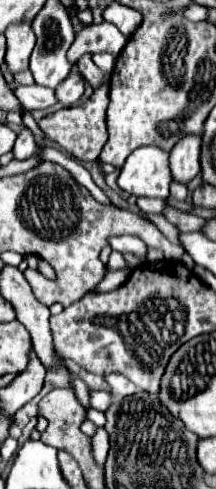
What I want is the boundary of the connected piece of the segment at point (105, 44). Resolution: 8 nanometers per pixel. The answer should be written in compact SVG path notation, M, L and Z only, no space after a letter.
M90 24L88 28L76 32L76 40L68 50L68 60L74 64L80 56L94 52L110 52L118 56L124 46L126 38L114 24Z

